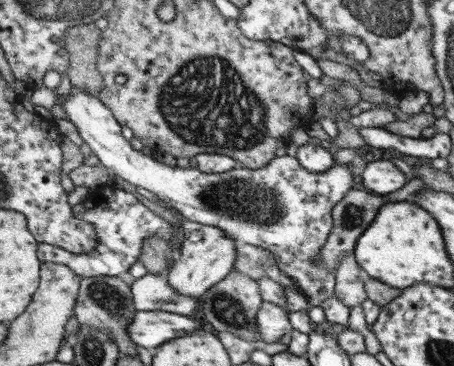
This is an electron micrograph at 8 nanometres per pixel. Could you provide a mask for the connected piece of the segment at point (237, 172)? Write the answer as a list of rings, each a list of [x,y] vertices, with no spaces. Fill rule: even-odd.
[[[72,87],[71,92],[62,97],[63,107],[68,120],[76,126],[78,133],[84,141],[84,147],[91,149],[109,172],[116,174],[135,186],[143,187],[161,200],[170,204],[186,219],[220,227],[229,239],[245,241],[251,245],[272,251],[279,269],[284,269],[295,281],[300,291],[308,299],[310,305],[321,306],[326,299],[336,295],[337,269],[330,270],[325,266],[316,264],[322,257],[322,249],[328,242],[330,233],[334,230],[333,209],[352,190],[353,175],[346,164],[334,165],[325,173],[313,173],[301,165],[300,159],[285,154],[277,156],[269,165],[261,169],[250,170],[239,166],[235,169],[210,174],[202,172],[199,168],[178,167],[165,165],[153,157],[144,155],[141,150],[131,147],[129,140],[123,137],[122,125],[112,112],[112,109],[103,103],[100,97],[83,91],[80,87]]]

